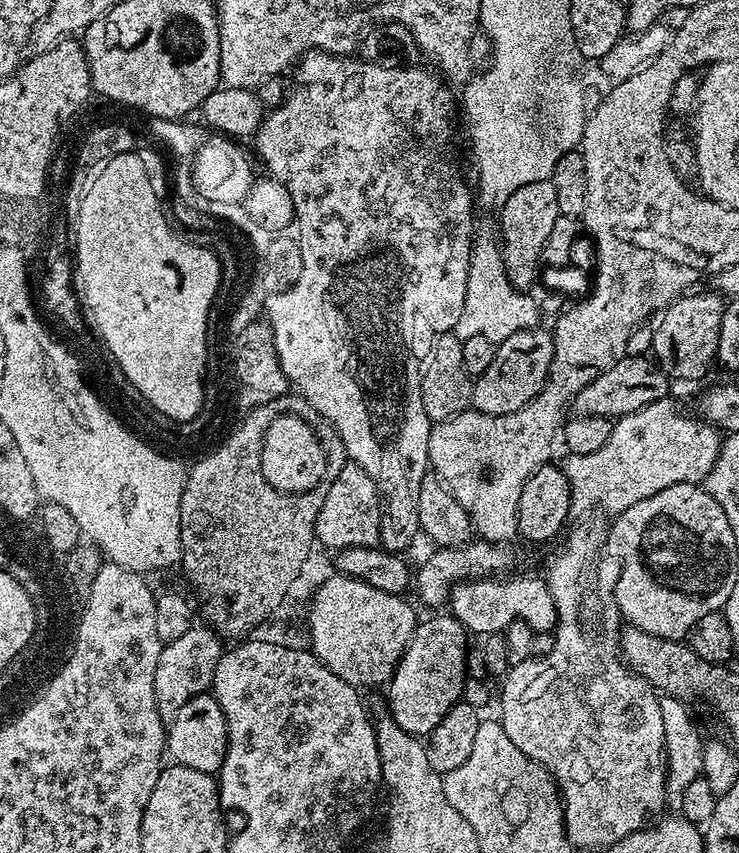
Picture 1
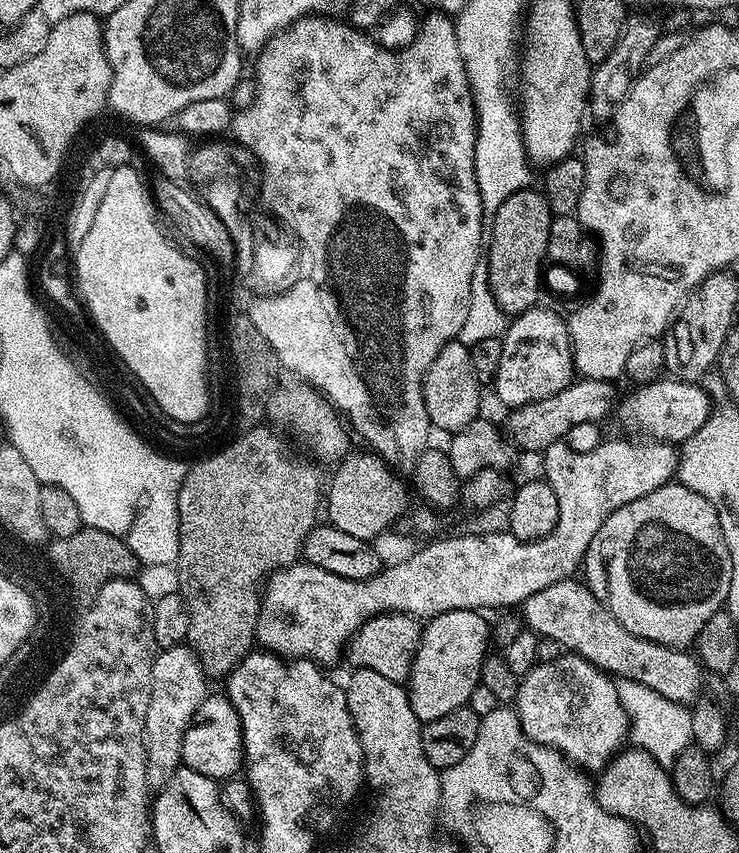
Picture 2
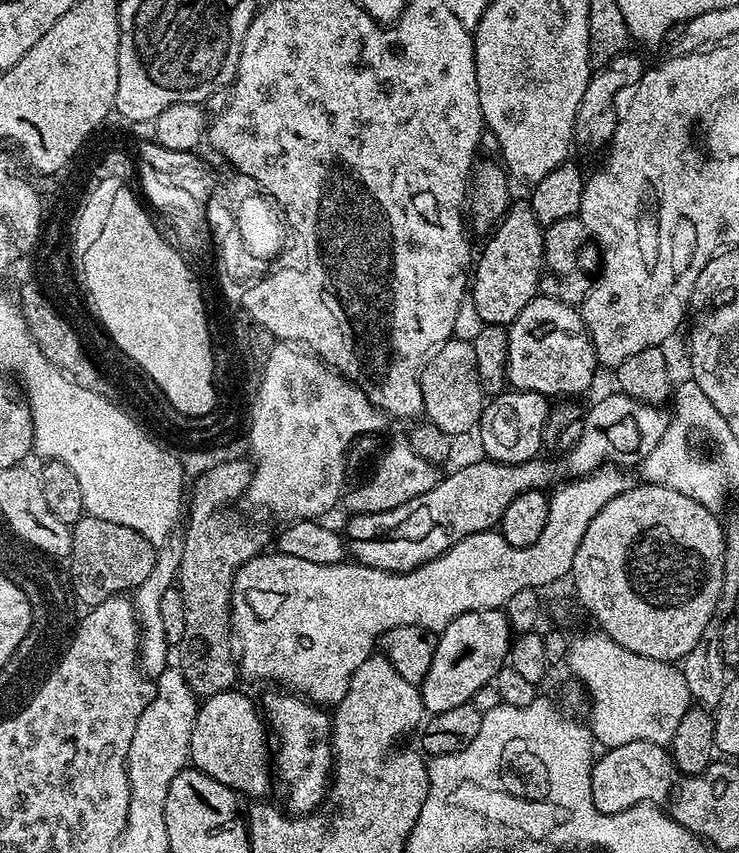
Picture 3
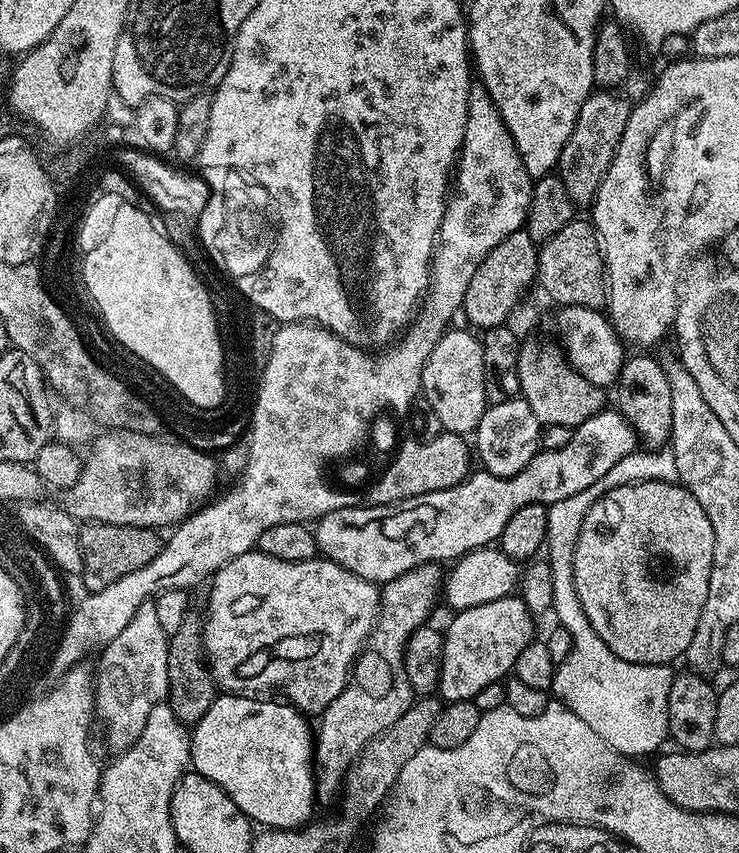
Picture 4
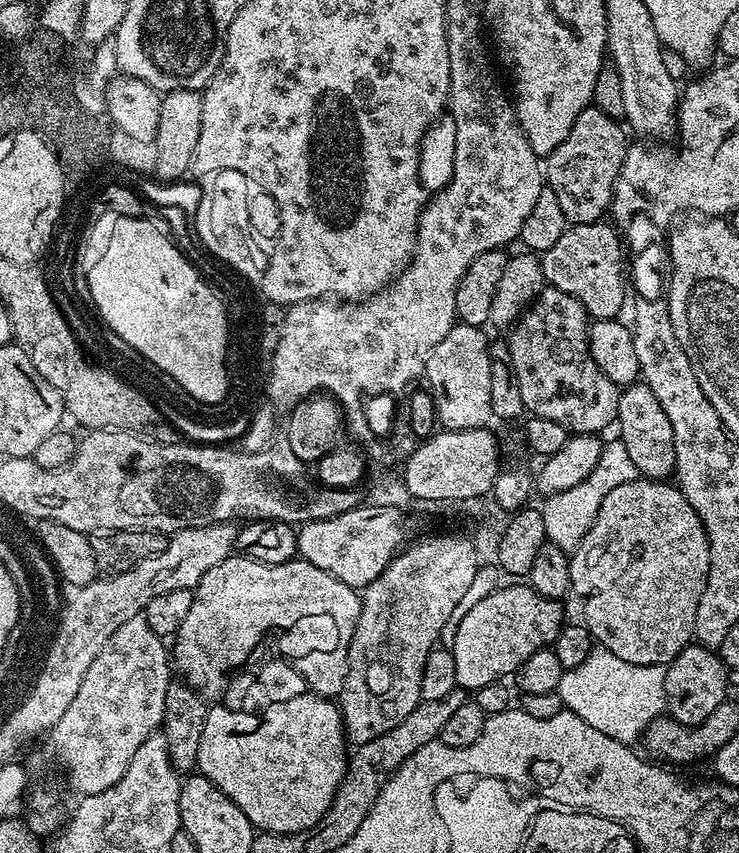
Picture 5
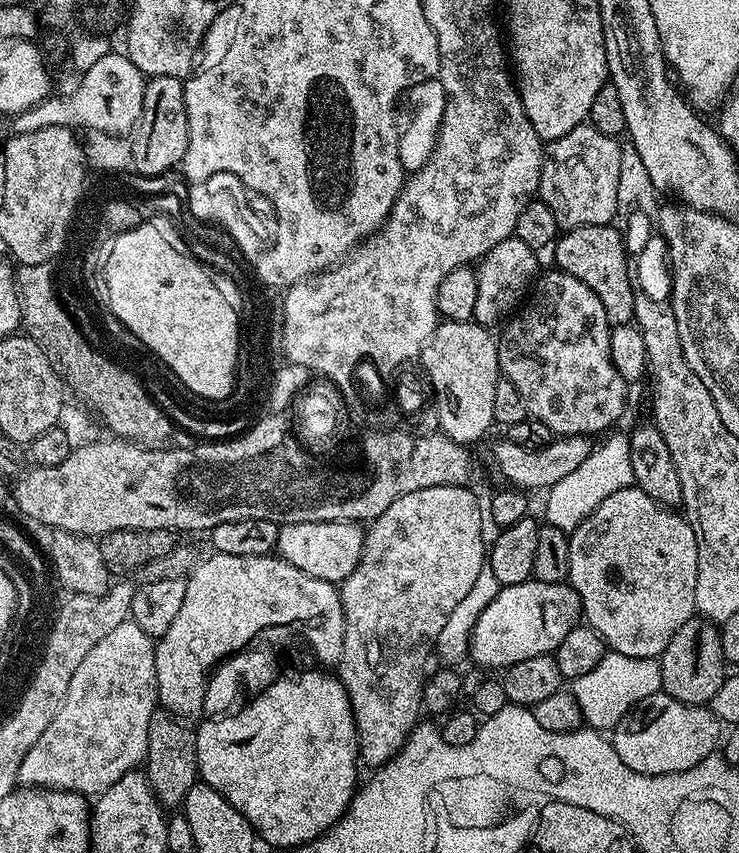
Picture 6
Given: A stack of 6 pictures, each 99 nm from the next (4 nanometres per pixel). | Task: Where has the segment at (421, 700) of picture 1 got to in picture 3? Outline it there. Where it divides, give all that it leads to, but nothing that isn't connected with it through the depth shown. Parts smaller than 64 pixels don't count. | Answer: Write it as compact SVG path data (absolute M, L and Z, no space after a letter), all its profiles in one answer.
M501 609L467 612L454 618L454 622L450 622L450 626L439 633L428 673L418 685L425 713L454 710L454 706L475 701L475 696L487 684L489 687L495 681L500 668L505 666L513 639L513 628Z

